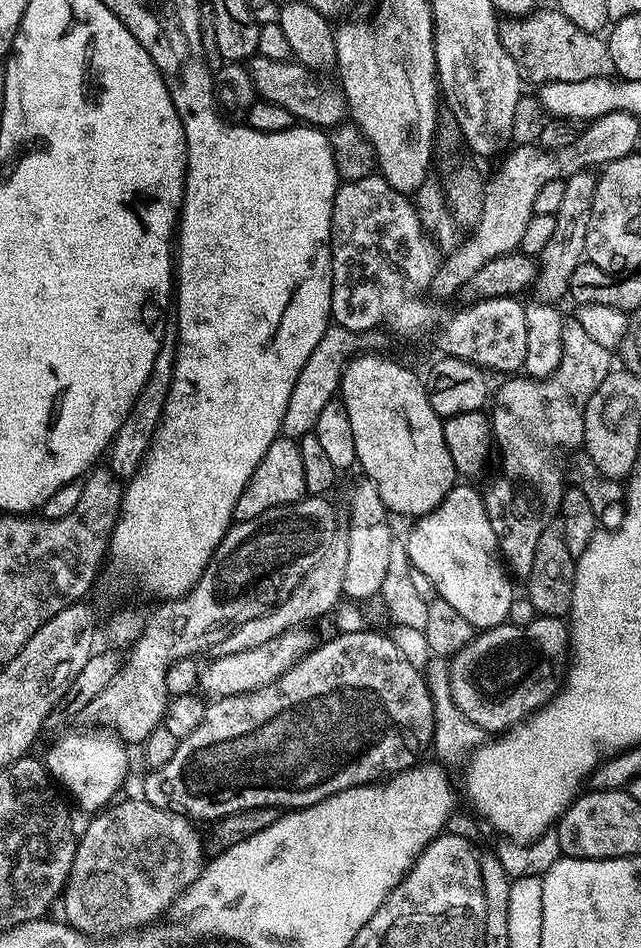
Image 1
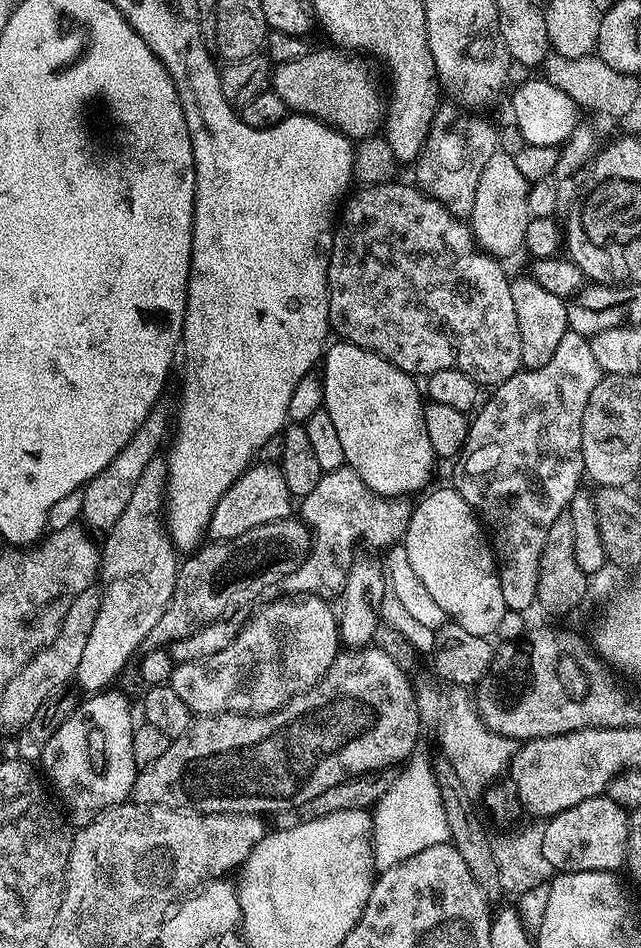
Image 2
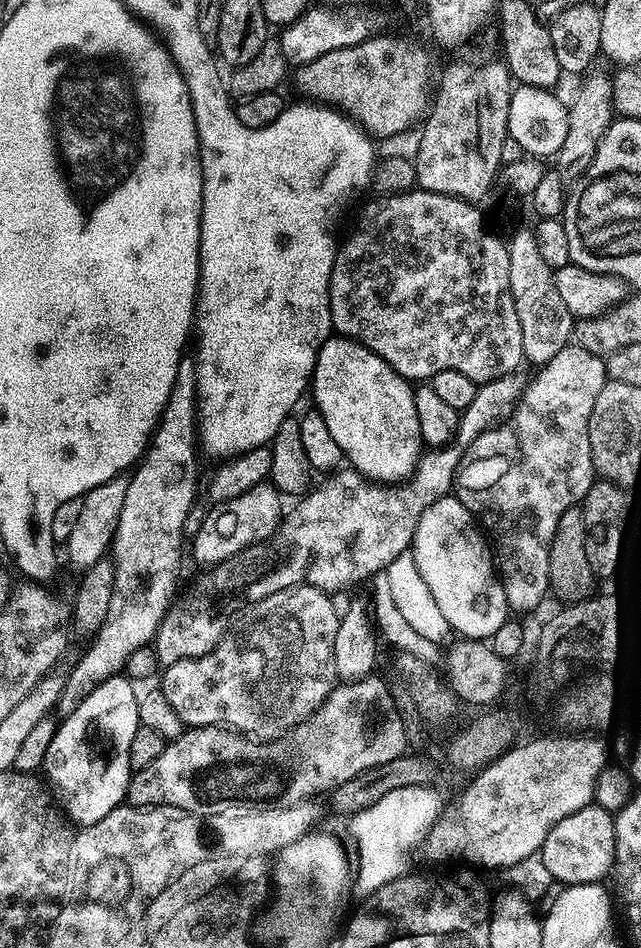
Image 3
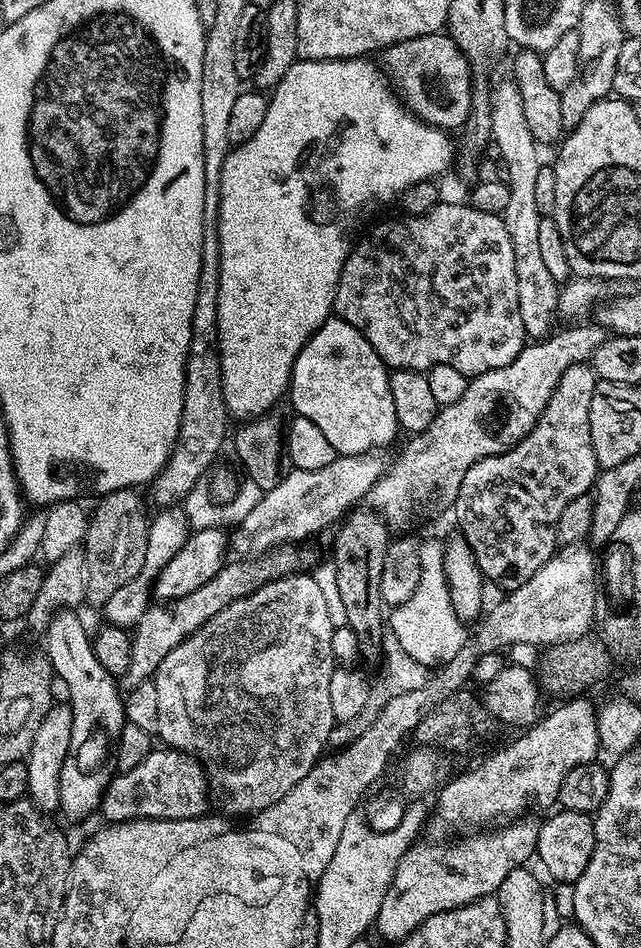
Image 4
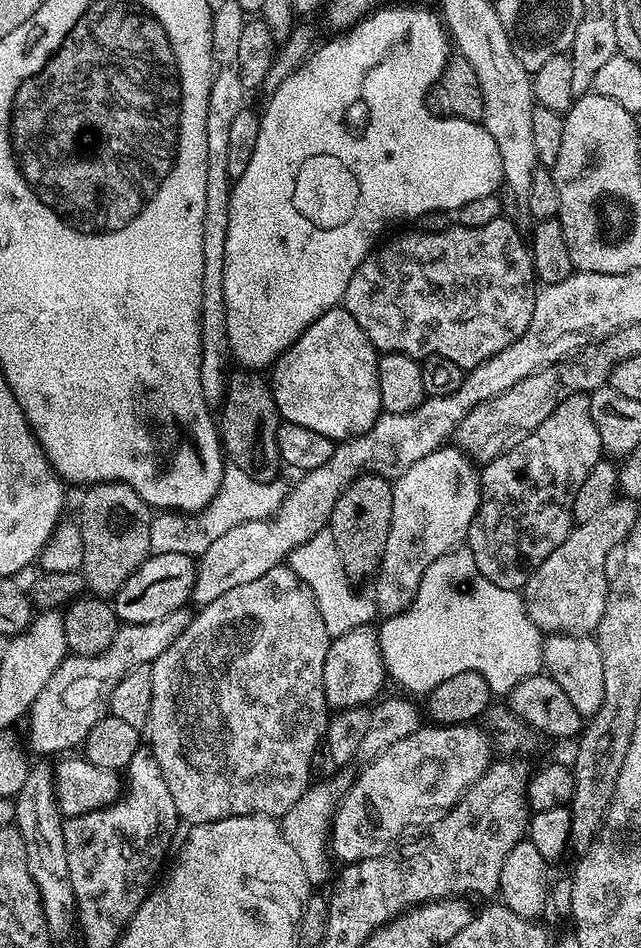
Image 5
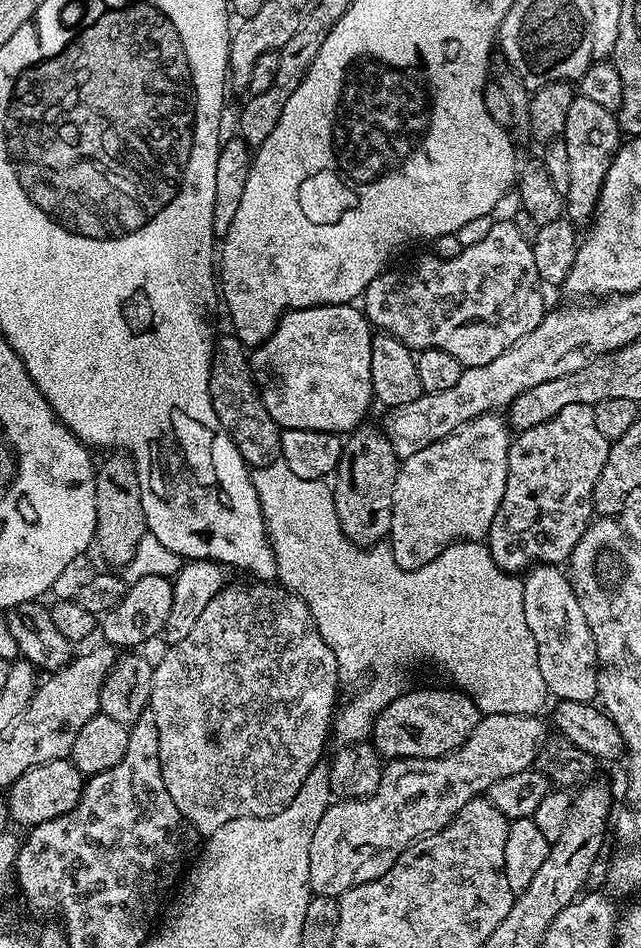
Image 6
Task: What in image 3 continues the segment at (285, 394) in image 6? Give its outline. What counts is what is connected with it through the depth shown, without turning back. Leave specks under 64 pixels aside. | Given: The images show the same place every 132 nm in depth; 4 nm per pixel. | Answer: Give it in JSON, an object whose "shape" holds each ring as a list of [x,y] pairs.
{"shape":[[[339,334],[333,335],[323,346],[320,347],[320,353],[316,359],[316,365],[312,371],[310,381],[310,397],[314,403],[315,411],[322,414],[322,418],[326,422],[326,427],[330,429],[330,435],[334,438],[334,442],[338,442],[338,450],[342,450],[344,460],[347,461],[355,471],[367,476],[373,482],[400,482],[412,475],[413,469],[416,468],[416,461],[422,454],[422,441],[420,439],[420,431],[418,430],[418,414],[414,411],[413,385],[405,380],[403,376],[398,375],[395,370],[382,358],[378,358],[378,354],[374,354],[364,344],[359,344],[357,340],[350,340],[347,336]]]}

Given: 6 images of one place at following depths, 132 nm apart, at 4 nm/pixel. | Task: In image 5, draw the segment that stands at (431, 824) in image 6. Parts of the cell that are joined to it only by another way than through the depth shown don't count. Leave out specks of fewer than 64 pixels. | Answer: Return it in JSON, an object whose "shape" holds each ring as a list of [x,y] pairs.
{"shape":[[[441,724],[421,726],[414,734],[398,738],[394,746],[382,750],[373,760],[363,765],[360,777],[352,784],[348,793],[339,797],[336,813],[332,816],[330,852],[344,864],[357,864],[360,860],[380,856],[391,848],[409,830],[420,830],[442,818],[464,796],[464,791],[493,763],[492,741],[483,727],[471,724]]]}

